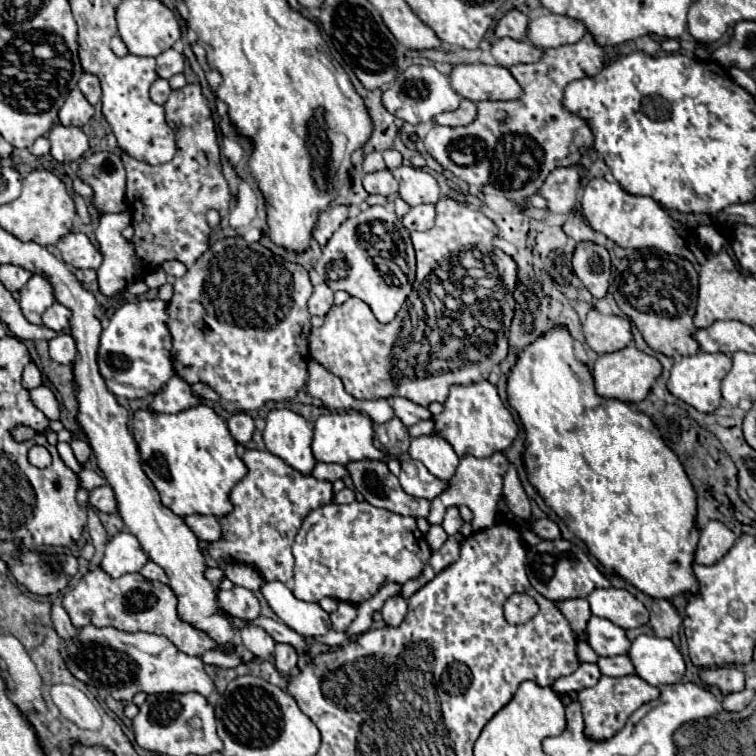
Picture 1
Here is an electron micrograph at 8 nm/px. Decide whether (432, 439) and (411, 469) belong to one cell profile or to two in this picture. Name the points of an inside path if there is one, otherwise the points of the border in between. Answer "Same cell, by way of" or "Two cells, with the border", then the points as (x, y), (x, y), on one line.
Two cells, with the border (407, 454), (413, 460), (423, 463), (424, 467), (435, 478), (447, 481)

